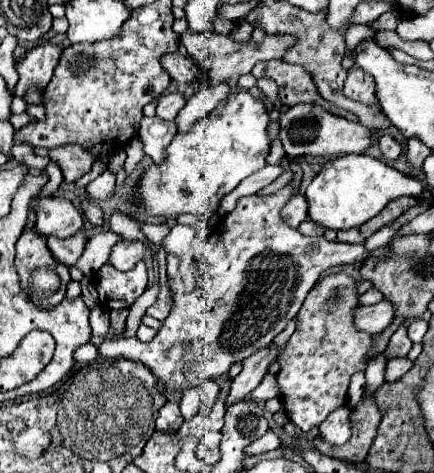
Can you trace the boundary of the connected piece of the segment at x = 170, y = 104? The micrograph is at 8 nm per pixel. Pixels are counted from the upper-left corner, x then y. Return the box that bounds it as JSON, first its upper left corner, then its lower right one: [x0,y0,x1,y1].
[157,94,185,120]

